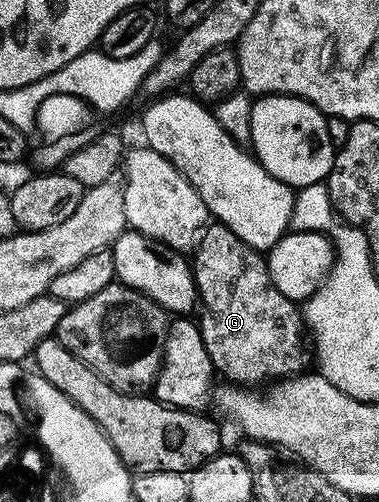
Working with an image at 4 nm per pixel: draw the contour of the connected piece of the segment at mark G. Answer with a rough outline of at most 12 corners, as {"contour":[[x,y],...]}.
{"contour":[[225,224],[192,253],[203,346],[233,386],[311,364],[303,312]]}

